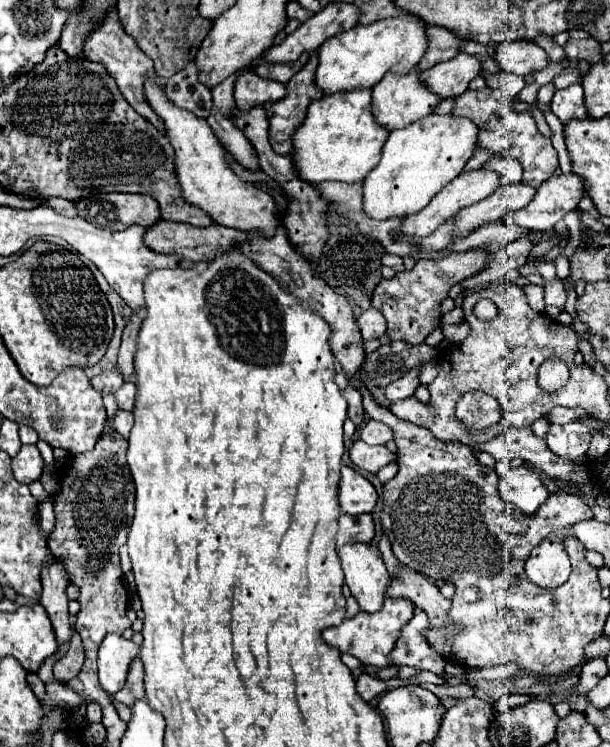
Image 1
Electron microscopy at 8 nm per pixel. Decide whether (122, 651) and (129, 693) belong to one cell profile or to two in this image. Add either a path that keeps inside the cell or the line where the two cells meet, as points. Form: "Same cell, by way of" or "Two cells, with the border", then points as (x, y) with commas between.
Two cells, with the border (114, 694), (116, 694), (124, 686), (125, 680), (127, 679), (130, 663), (137, 656), (139, 656)

